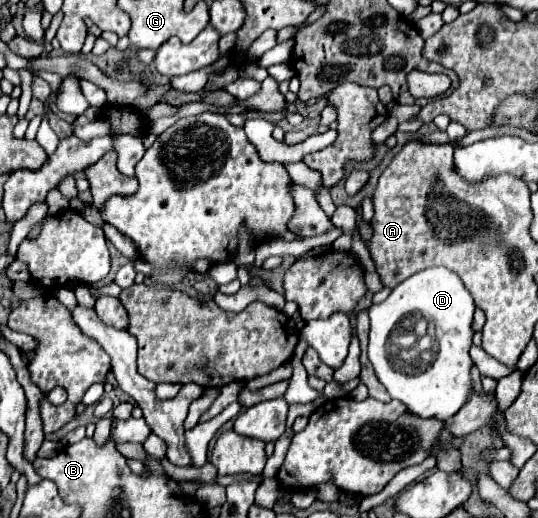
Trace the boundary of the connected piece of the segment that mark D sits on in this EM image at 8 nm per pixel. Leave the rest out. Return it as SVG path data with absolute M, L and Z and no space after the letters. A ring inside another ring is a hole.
M430 267L430 269L414 273L412 277L402 281L398 287L394 287L386 301L370 307L370 345L368 345L370 363L374 365L376 377L386 387L388 395L404 403L408 413L420 419L446 421L452 415L456 415L460 407L468 401L472 391L472 377L470 377L472 359L468 355L468 349L472 345L472 329L470 329L472 315L474 315L474 303L464 283L460 283L460 277L456 273L444 267ZM412 313L420 313L424 319L436 325L440 351L426 371L416 375L406 375L402 371L396 371L390 365L386 343L396 323L402 317Z

